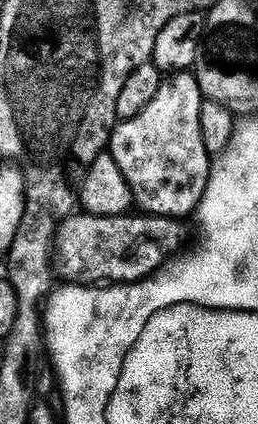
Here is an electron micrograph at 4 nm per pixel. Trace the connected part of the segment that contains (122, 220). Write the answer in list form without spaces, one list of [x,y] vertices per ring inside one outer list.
[[[76,214],[64,220],[57,237],[57,256],[63,259],[68,281],[83,286],[136,284],[155,275],[176,255],[183,244],[183,228],[178,219],[150,214],[115,217]]]

